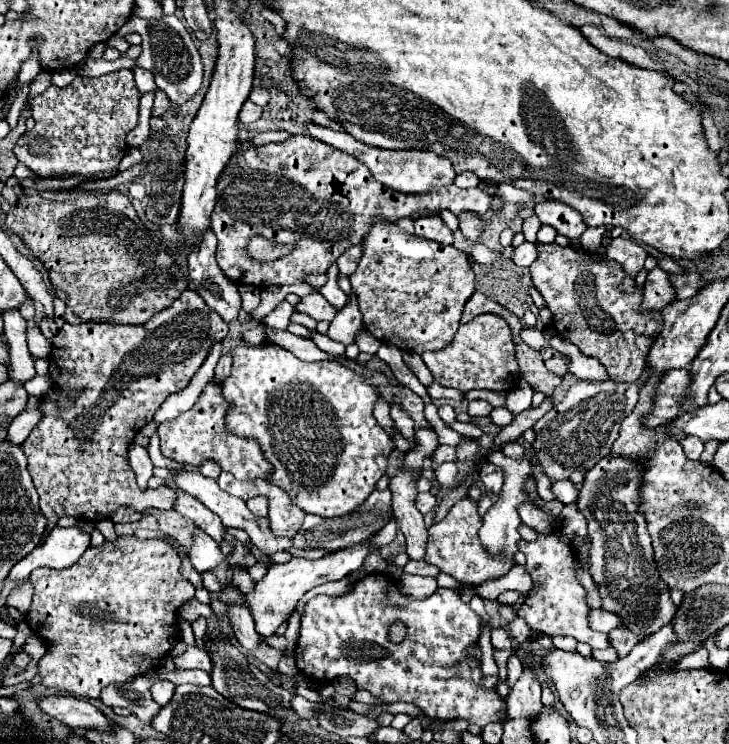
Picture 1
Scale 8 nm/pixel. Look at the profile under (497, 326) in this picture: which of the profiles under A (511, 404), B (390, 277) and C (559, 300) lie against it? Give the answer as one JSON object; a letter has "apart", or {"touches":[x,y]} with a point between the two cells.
{"A":{"touches":[514,387]},"B":{"touches":[442,347]},"C":"apart"}

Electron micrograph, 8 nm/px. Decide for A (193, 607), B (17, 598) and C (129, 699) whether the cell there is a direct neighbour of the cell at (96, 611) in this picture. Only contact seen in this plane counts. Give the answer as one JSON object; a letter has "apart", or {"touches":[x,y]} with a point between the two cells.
{"A":{"touches":[184,602]},"B":{"touches":[32,595]},"C":{"touches":[120,682]}}

